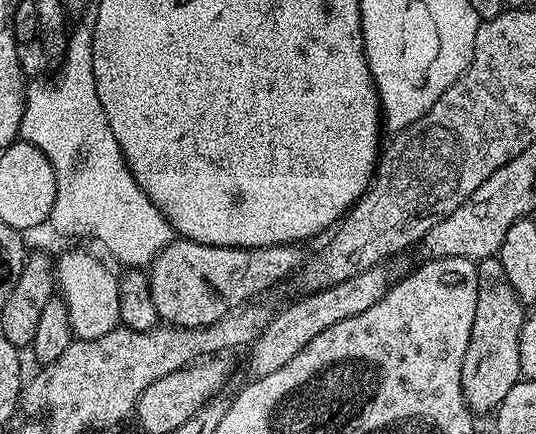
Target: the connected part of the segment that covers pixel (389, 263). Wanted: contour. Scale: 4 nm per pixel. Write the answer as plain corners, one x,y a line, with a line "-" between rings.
392,258
382,260
377,266
369,266
369,270
363,270
349,282
343,282
332,288
326,288
321,292
312,292
301,296
301,300
295,301
283,312
277,312
266,329
259,335
258,339
250,345
249,366
258,377
279,370
285,366
291,358
297,358
321,330
329,330
329,326
337,326
337,322
345,322
349,318
357,318
357,314
365,314
369,306
377,306
381,298
393,287
396,282
403,279
402,259

